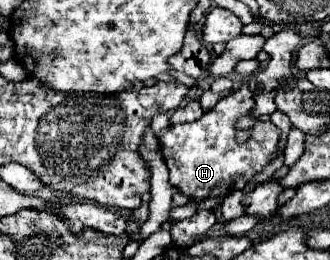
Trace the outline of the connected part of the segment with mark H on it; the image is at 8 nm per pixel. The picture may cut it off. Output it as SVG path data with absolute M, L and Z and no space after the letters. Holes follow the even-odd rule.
M242 84L238 86L236 92L218 100L218 104L212 110L204 112L202 118L188 124L170 124L166 130L160 132L158 136L160 152L170 170L170 184L178 192L188 196L190 200L216 198L218 204L214 206L214 210L218 210L220 204L224 202L224 196L232 192L236 180L244 180L246 184L250 184L254 176L262 172L266 164L270 164L270 160L276 154L280 130L268 120L260 122L258 118L254 118L252 116L254 106L256 106L254 94L250 92L248 84ZM242 116L254 118L256 124L248 128L250 138L240 144L236 142L238 132L236 122Z

